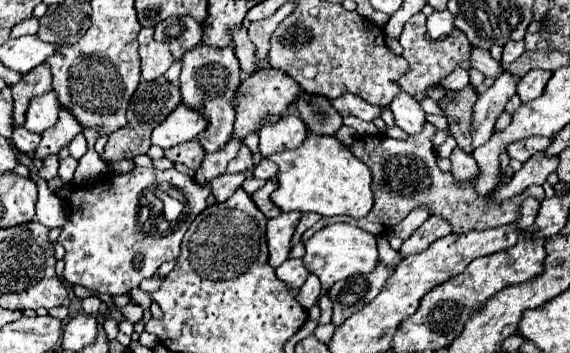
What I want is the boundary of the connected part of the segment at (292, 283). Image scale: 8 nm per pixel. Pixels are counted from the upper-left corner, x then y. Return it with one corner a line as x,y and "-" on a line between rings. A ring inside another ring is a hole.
287,259
283,265
277,267
277,277
279,277
287,287
299,289
299,287
307,281
309,273
307,273
307,267
303,265
301,259

